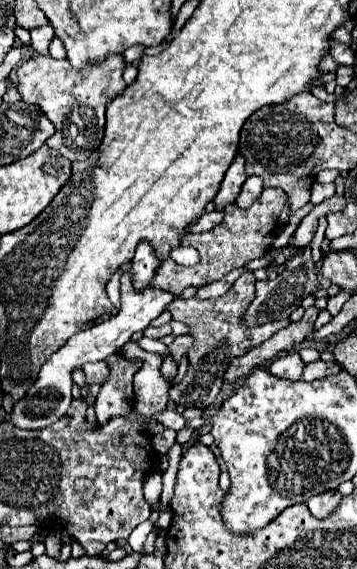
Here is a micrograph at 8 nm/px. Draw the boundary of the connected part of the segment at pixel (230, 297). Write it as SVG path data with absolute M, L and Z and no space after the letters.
M253 272L241 274L233 288L219 298L211 300L197 300L197 298L175 298L167 310L171 312L173 320L183 322L189 328L189 336L193 338L193 346L189 348L189 366L179 384L173 384L169 388L169 402L183 406L183 408L199 408L205 410L215 402L215 396L219 394L225 378L225 370L233 362L233 358L239 358L241 354L249 352L251 348L259 346L267 338L271 338L281 328L289 326L289 320L269 322L263 326L245 326L241 322L241 316L245 316L247 306L255 297L255 276Z

